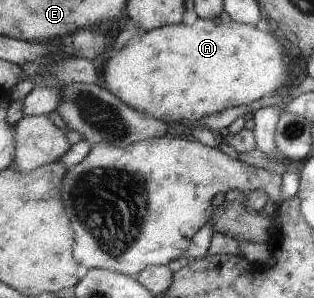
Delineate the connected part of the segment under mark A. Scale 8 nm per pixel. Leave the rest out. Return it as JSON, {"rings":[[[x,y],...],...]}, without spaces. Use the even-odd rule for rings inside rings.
{"rings":[[[196,17],[190,26],[170,24],[140,33],[137,42],[127,43],[120,49],[110,48],[103,62],[99,83],[109,89],[118,100],[144,116],[160,119],[164,116],[182,123],[200,118],[211,119],[230,107],[244,106],[264,95],[274,94],[288,78],[289,68],[284,61],[281,41],[272,33],[260,31],[251,24],[236,21],[228,24],[213,24],[212,21]]]}

